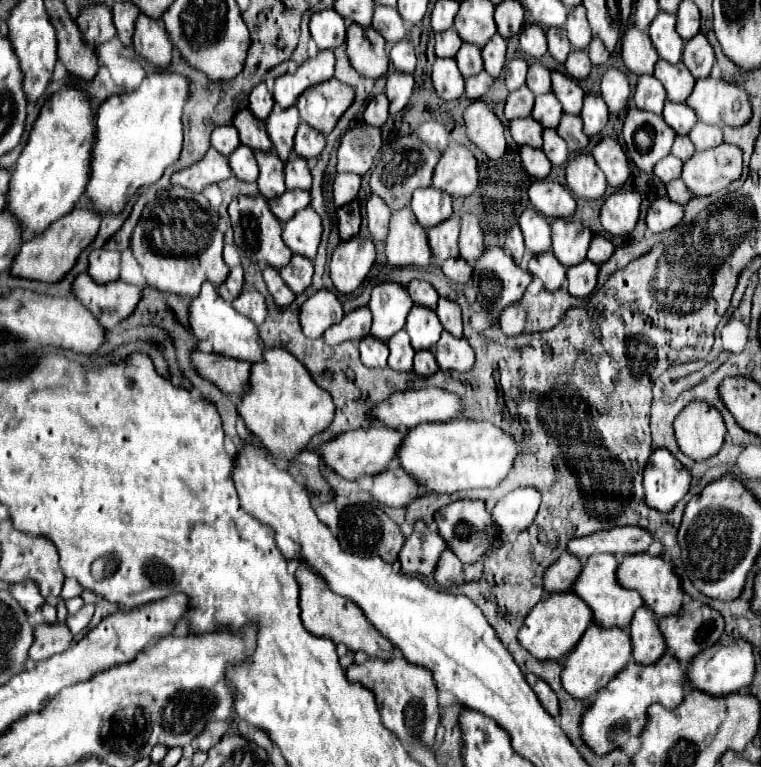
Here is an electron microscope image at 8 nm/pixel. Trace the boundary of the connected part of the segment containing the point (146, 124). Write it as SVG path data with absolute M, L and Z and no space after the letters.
M156 71L150 73L142 85L136 91L130 93L118 93L108 97L98 113L96 113L96 143L92 149L92 179L86 187L86 201L100 213L112 211L118 213L126 205L128 197L132 197L142 185L156 183L164 169L178 161L182 153L184 143L184 105L190 97L190 79L182 73L170 73L170 71Z

